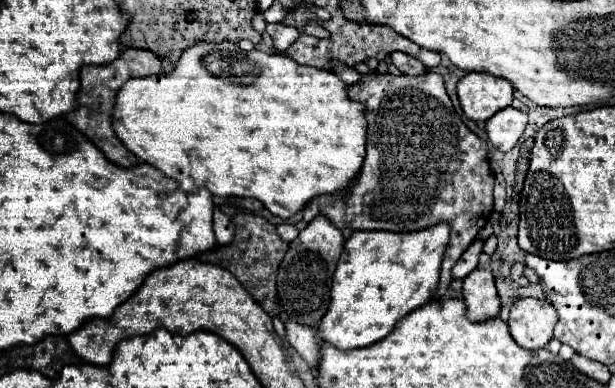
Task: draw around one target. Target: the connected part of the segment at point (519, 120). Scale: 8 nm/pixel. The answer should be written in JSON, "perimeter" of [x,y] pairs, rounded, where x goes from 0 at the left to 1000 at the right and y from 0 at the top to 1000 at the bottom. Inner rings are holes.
{"perimeter":[[[824,273],[792,309],[789,335],[792,335],[795,366],[805,381],[824,392],[841,371],[854,325],[857,325],[857,294],[847,284],[837,284],[834,273]]]}

